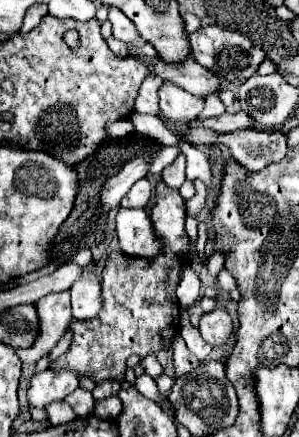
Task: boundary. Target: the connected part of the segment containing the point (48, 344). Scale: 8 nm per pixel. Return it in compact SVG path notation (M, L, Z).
M50 292L40 302L36 302L38 310L38 336L32 348L16 348L16 354L24 364L36 364L44 358L70 328L74 316L70 310L70 294L68 292Z

